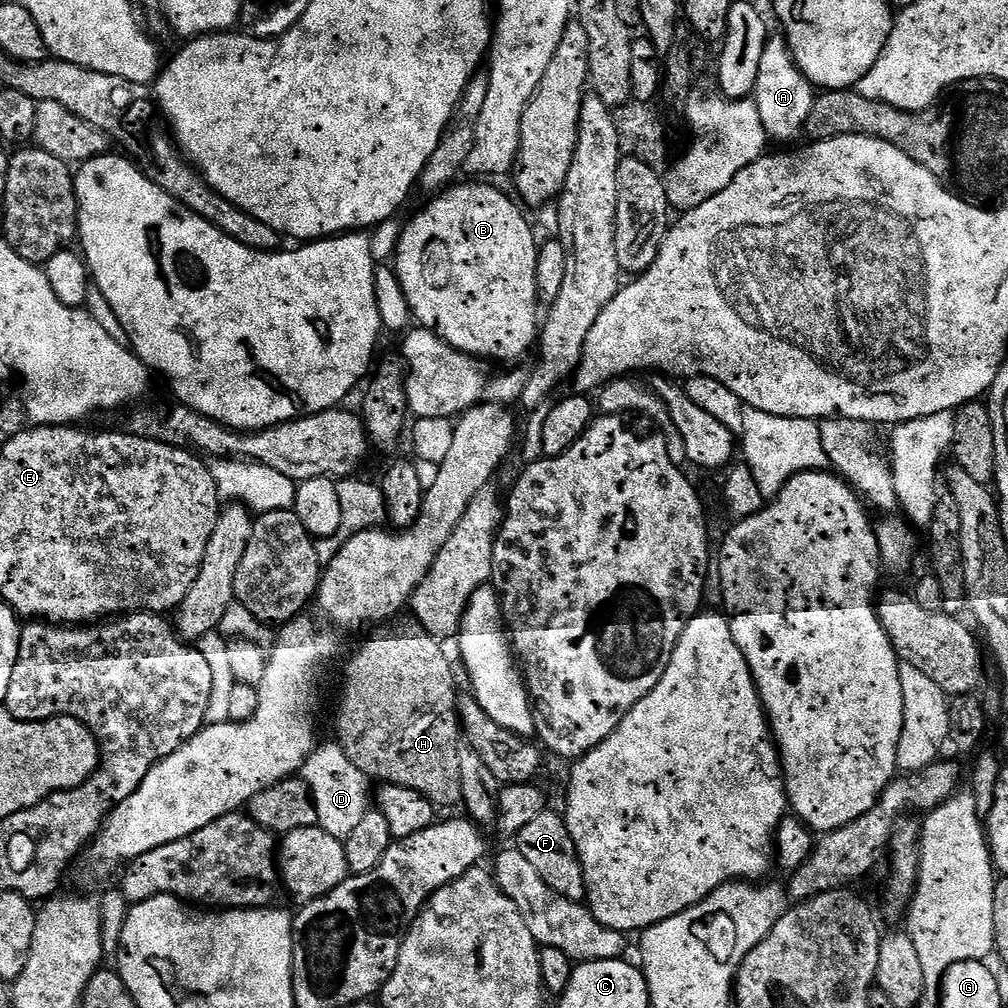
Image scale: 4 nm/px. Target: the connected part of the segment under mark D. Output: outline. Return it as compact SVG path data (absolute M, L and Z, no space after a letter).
M335 742L321 743L306 758L302 769L302 779L312 792L318 810L318 825L339 840L347 840L358 826L362 814L370 811L370 781L367 776L346 758L346 754Z

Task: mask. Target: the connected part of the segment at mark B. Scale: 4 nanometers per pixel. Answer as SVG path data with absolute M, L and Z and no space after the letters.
M488 182L460 183L433 195L429 199L432 201L401 230L396 244L395 274L419 327L430 329L450 347L468 356L485 361L516 360L528 351L529 355L538 340L538 239L524 217L525 209L511 195L491 188Z

